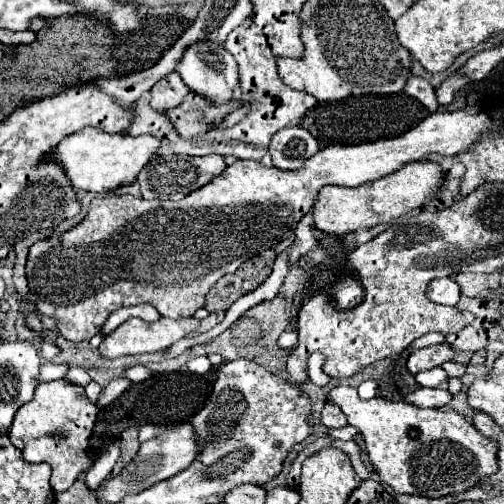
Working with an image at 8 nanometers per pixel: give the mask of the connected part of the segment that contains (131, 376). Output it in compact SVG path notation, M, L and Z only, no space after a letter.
M135 365L129 369L129 373L125 373L125 379L129 379L131 383L139 383L139 381L145 381L149 379L153 373L149 369L145 369L143 365Z

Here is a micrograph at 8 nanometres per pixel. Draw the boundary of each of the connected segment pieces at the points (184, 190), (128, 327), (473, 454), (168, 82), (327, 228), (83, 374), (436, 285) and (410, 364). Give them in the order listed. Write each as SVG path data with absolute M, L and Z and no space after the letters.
M205 155L205 157L153 157L139 173L137 181L141 185L141 197L143 199L173 199L179 201L185 195L201 189L209 181L213 181L221 171L225 169L225 161L219 155Z
M127 319L99 345L99 353L107 359L137 353L157 353L165 351L175 341L183 339L187 333L195 331L199 321L189 319L165 319L147 323L143 319Z
M345 385L331 389L329 401L339 405L349 421L347 427L329 429L329 435L341 441L351 441L361 429L371 465L381 481L395 493L431 499L463 493L499 469L497 441L487 439L473 423L453 409L421 409L405 401L389 401L381 397L363 401L359 399L355 387Z
M169 73L165 79L153 85L151 89L151 107L157 113L165 113L173 107L177 107L183 97L189 93L189 87L185 87L179 73Z
M425 161L425 163L409 163L403 165L399 171L393 171L377 181L365 183L355 189L345 189L337 185L327 185L319 191L315 205L313 205L313 227L317 227L323 233L329 235L347 235L363 227L377 227L381 223L387 223L415 207L425 205L433 199L433 195L439 191L441 183L445 179L445 173L441 173L439 165Z
M71 367L63 379L65 379L67 383L81 385L81 387L85 387L85 385L91 381L89 375L87 375L87 371L81 371L81 367Z
M445 277L445 279L435 279L433 283L429 283L427 287L427 297L433 303L441 303L441 305L455 305L461 297L461 289L457 285L457 281L453 277Z
M447 343L431 345L431 347L423 347L423 349L413 351L409 355L409 359L407 359L407 369L415 375L419 371L439 367L445 361L453 361L453 359L455 359L455 353L453 353L453 349Z

